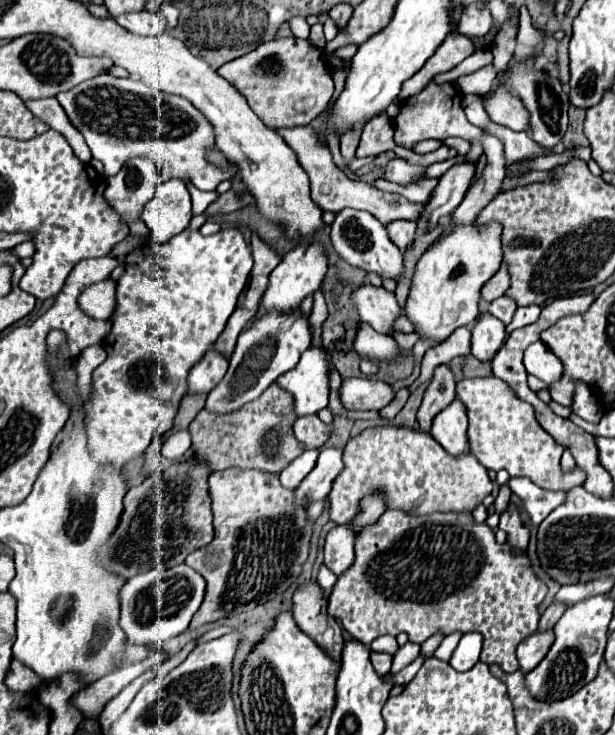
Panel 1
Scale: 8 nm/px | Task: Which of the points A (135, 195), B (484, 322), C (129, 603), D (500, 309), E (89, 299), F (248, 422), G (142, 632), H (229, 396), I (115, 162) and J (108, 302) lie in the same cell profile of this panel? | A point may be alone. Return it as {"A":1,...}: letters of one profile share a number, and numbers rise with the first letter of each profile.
{"A":1,"B":2,"C":3,"D":4,"E":5,"F":6,"G":3,"H":7,"I":8,"J":5}

